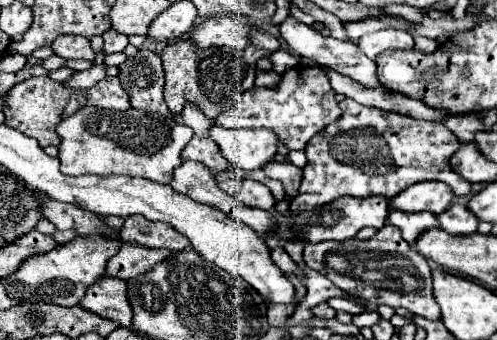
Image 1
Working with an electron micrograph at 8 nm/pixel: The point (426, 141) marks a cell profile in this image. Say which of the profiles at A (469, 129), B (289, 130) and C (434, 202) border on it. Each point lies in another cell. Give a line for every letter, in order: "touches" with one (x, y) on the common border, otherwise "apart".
A: touches (451, 132)
B: touches (325, 126)
C: touches (426, 181)

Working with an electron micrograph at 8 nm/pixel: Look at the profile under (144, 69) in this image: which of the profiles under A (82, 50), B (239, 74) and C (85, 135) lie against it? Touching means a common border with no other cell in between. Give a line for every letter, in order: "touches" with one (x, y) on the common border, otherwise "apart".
A: apart
B: touches (162, 88)
C: touches (152, 112)

